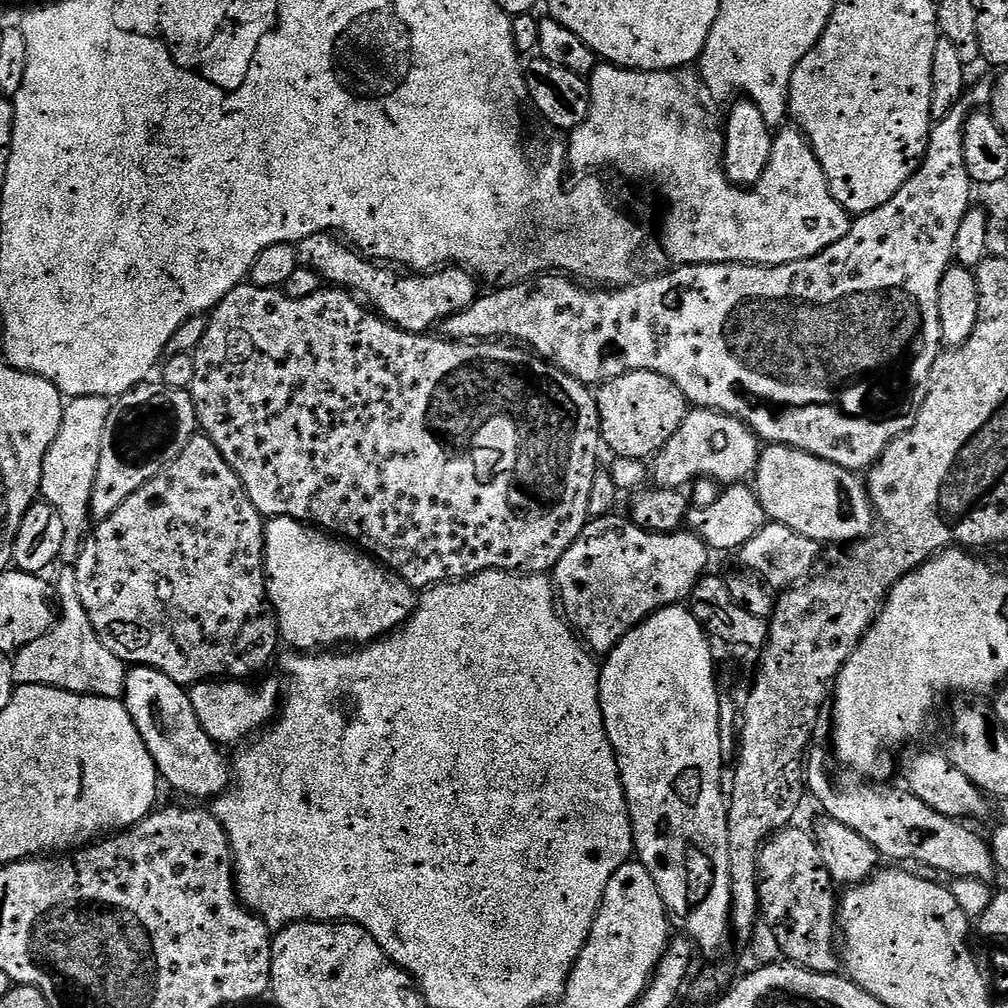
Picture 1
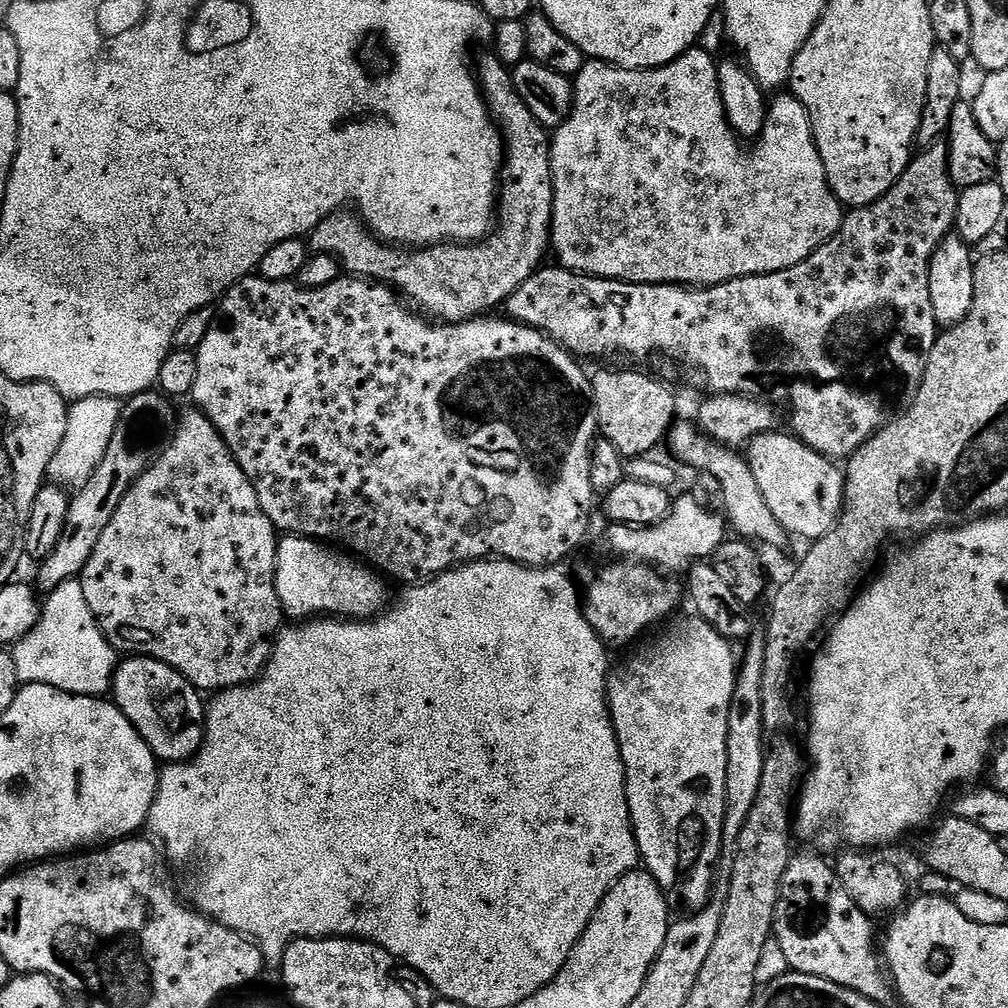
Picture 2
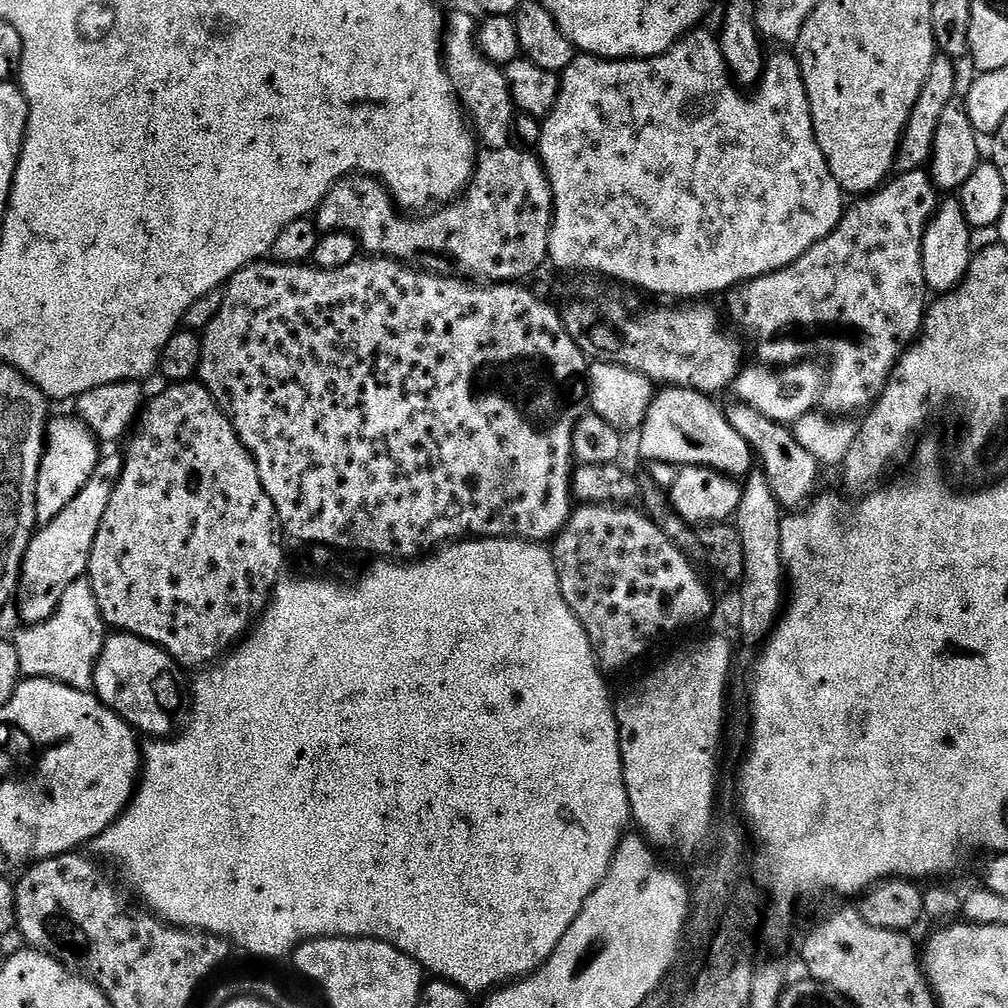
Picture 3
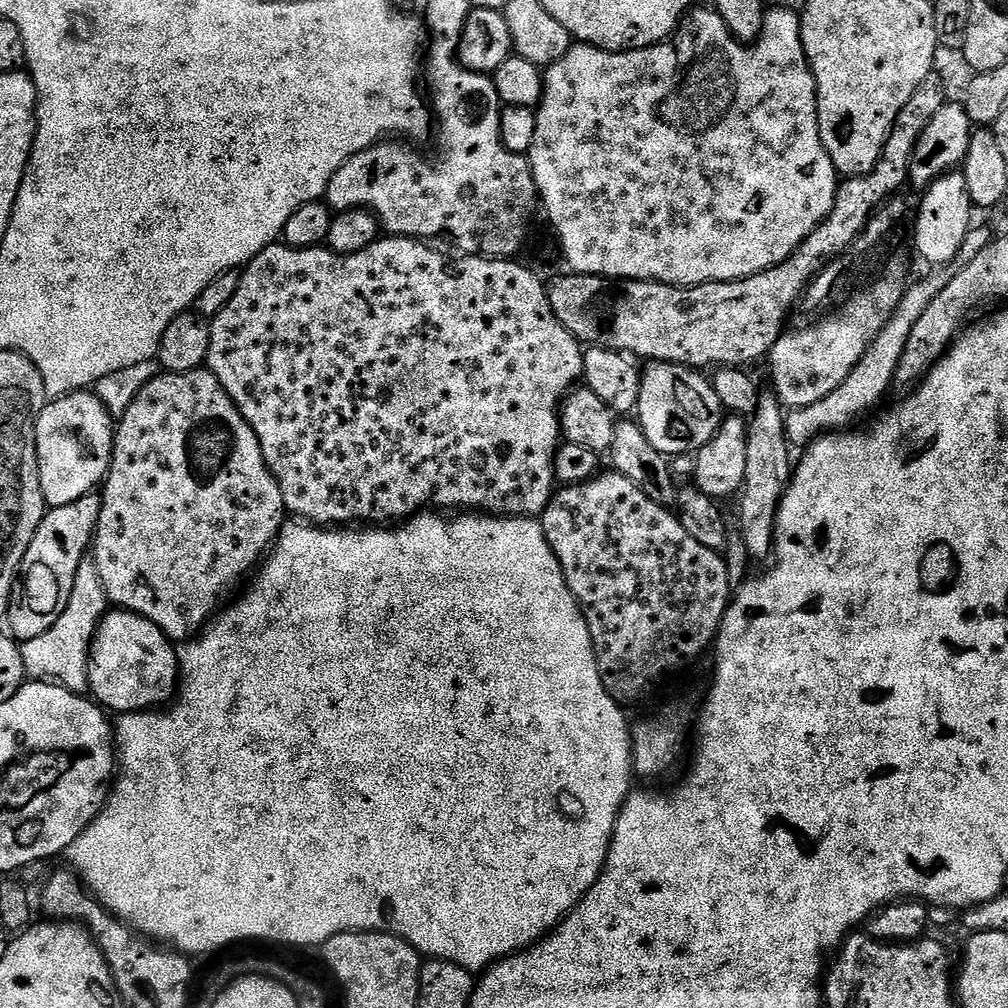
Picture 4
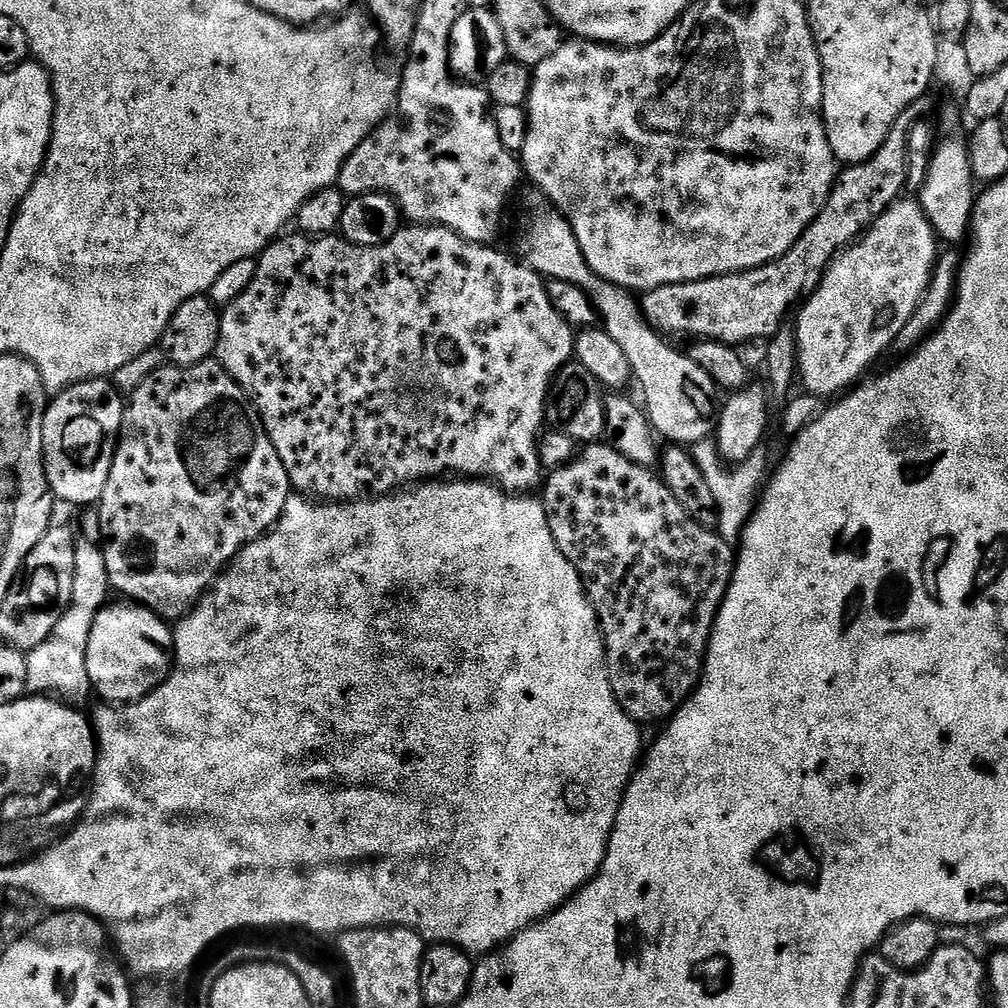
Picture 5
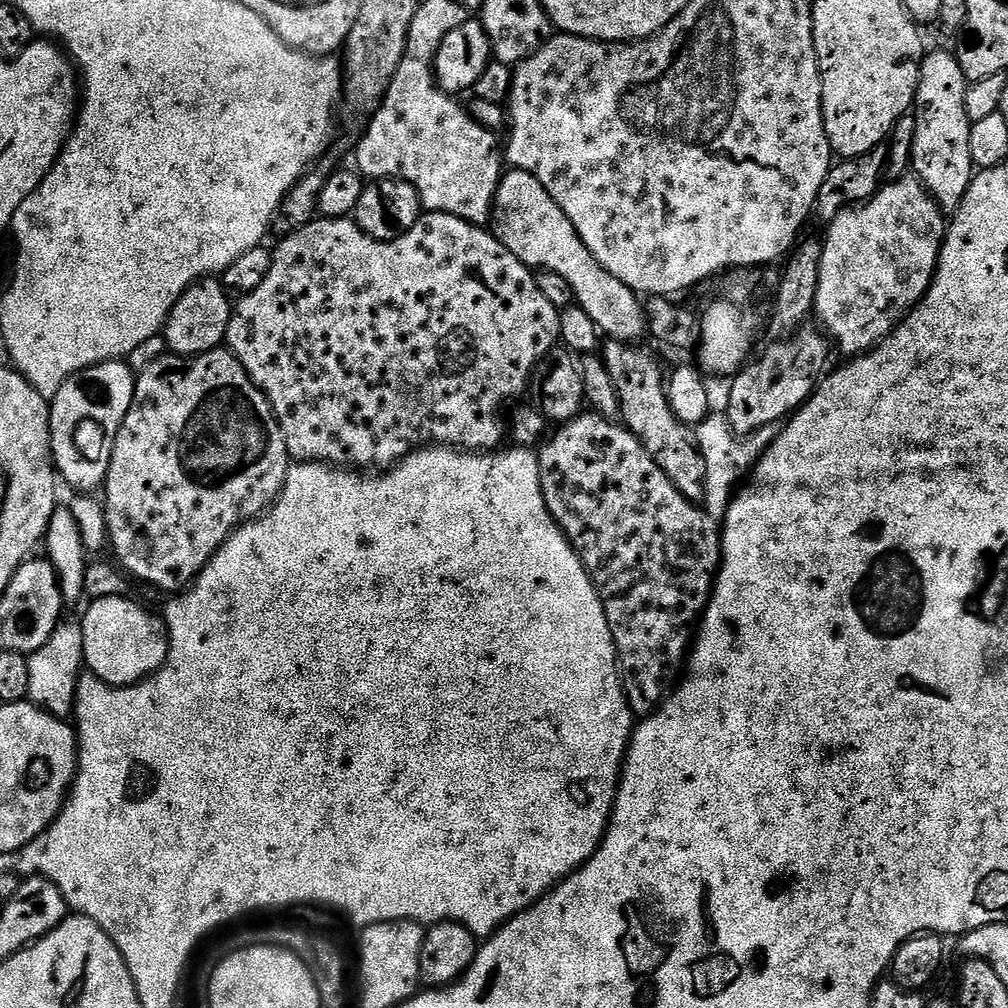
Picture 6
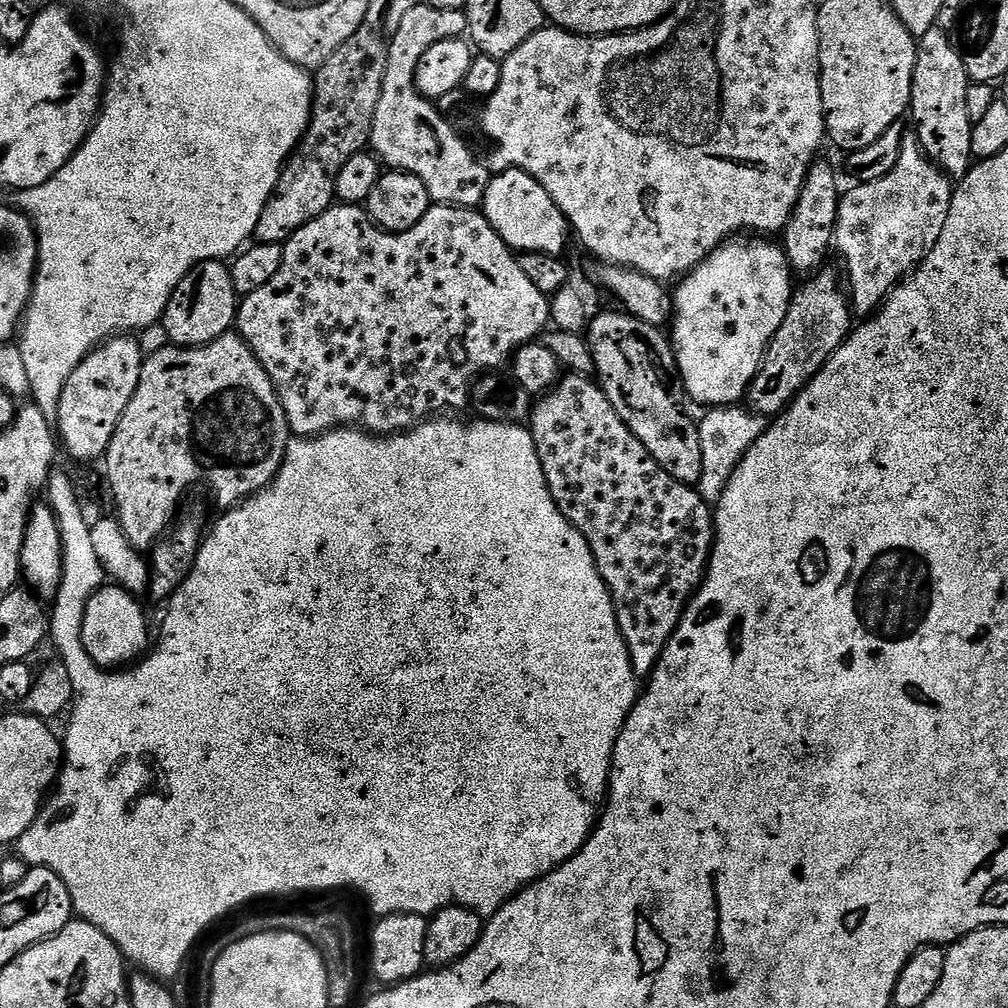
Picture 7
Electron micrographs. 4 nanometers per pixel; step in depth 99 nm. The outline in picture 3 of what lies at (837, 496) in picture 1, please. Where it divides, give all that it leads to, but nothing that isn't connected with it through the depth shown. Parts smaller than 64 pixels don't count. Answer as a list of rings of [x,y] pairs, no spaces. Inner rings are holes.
[[[732,402],[732,405],[727,406],[726,413],[730,426],[738,430],[755,453],[755,459],[766,474],[770,482],[770,490],[774,490],[781,509],[803,509],[817,491],[816,479],[820,476],[822,464],[811,456],[809,450],[798,444],[792,430],[766,418],[766,414],[754,410],[754,406]]]

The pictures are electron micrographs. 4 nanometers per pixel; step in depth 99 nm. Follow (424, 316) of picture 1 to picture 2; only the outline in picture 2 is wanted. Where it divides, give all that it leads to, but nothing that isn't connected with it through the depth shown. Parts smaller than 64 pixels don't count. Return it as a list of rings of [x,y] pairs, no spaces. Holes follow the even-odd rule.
[[[488,54],[478,60],[478,83],[485,100],[488,101],[493,120],[506,137],[502,183],[498,189],[498,223],[483,240],[476,243],[430,244],[413,250],[408,246],[397,246],[381,240],[352,210],[331,212],[310,234],[310,248],[313,253],[325,252],[336,257],[351,275],[389,285],[429,317],[449,324],[461,324],[463,320],[470,320],[489,310],[499,309],[496,307],[499,304],[501,307],[507,302],[510,294],[514,294],[514,290],[518,290],[518,286],[522,286],[522,282],[526,282],[526,278],[530,278],[545,263],[544,251],[549,251],[552,238],[554,182],[552,181],[552,137],[549,129],[544,128],[542,122],[538,122],[538,118],[530,114],[530,106],[526,106],[526,102],[518,98],[518,90],[514,90],[509,65],[502,63],[494,54]]]

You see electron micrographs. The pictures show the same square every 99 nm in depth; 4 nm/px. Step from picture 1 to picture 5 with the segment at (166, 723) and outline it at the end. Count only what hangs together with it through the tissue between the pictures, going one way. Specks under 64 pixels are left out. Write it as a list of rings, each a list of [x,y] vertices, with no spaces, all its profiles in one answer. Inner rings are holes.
[[[109,603],[100,611],[98,618],[94,618],[94,630],[90,630],[90,642],[86,646],[86,668],[95,691],[101,692],[108,702],[131,702],[149,696],[172,671],[174,659],[174,632],[169,621],[139,603],[120,603],[124,604]]]

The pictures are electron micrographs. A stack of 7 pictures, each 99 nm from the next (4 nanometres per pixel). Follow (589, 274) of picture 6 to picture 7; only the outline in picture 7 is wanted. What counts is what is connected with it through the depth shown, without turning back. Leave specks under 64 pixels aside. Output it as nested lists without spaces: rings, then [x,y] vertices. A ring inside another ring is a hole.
[[[517,168],[499,173],[488,185],[482,211],[502,242],[506,242],[506,246],[513,252],[545,252],[559,257],[565,255],[564,247],[568,244],[568,236],[570,240],[568,219],[564,217],[562,210],[558,210],[550,194],[546,194],[543,186],[530,174]]]

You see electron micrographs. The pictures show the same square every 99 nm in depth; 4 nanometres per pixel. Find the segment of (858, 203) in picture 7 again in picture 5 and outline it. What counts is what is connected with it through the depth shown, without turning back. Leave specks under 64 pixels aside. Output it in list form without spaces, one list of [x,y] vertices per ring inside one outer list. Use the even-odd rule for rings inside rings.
[[[901,198],[895,200],[868,227],[857,243],[836,253],[824,272],[822,282],[803,301],[799,309],[800,318],[794,324],[798,380],[799,383],[804,383],[805,393],[827,398],[851,389],[869,371],[867,368],[884,351],[893,347],[899,331],[909,322],[930,286],[938,257],[936,244],[938,245],[936,231],[926,218],[919,199]]]

